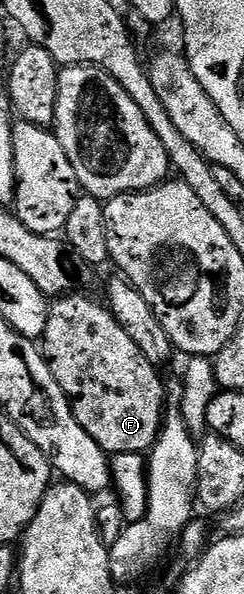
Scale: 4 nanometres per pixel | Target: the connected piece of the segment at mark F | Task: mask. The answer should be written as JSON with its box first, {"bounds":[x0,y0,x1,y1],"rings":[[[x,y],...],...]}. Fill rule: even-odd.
{"bounds":[41,292,165,455],"rings":[[[68,292],[50,302],[45,331],[41,338],[43,358],[49,363],[49,371],[53,371],[53,379],[61,383],[61,391],[71,400],[71,410],[85,427],[94,441],[109,455],[116,453],[150,454],[159,437],[159,430],[165,416],[163,405],[163,381],[159,378],[160,370],[129,339],[125,327],[117,323],[110,308],[102,300],[94,301],[83,293]]]}

